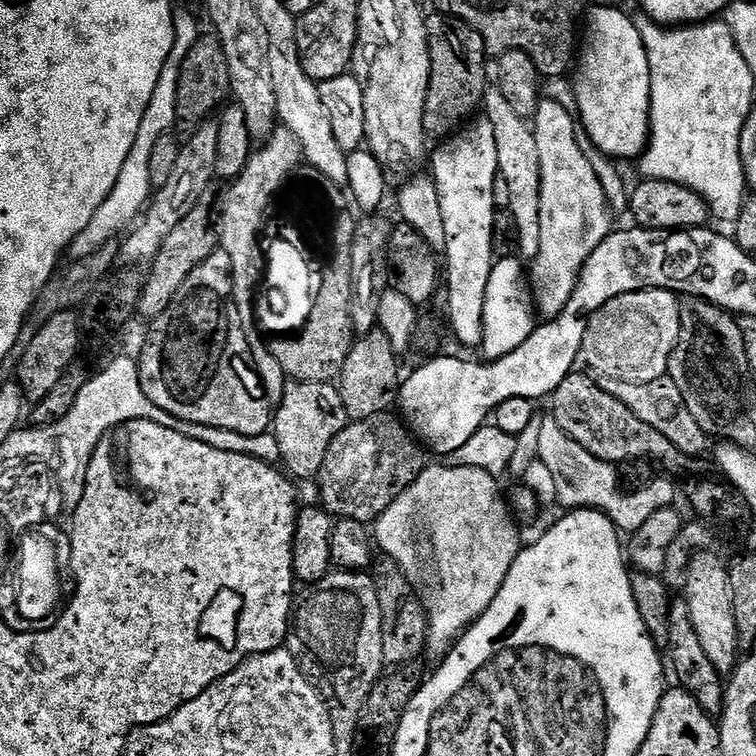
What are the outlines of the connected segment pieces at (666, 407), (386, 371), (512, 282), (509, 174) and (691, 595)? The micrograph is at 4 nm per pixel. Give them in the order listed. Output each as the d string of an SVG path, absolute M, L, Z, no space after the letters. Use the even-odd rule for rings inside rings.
M667 374L662 378L654 378L654 382L642 382L641 384L604 380L602 387L606 390L606 394L618 398L618 402L622 402L622 406L626 406L631 412L638 414L638 418L642 418L642 422L646 422L646 426L654 426L654 430L658 430L658 434L666 434L666 438L670 438L670 442L674 442L674 446L683 456L695 458L707 450L708 443L710 443L708 433L702 430L702 426L698 426L694 414L690 414L690 410L686 406L686 398L682 398L682 390L678 390L678 386L674 386L674 382Z
M381 330L363 333L355 341L338 377L342 406L346 406L349 421L382 415L397 403L402 383L399 362L398 355L391 348L390 338Z
M497 259L492 265L490 282L486 286L479 351L484 352L483 359L488 362L518 350L518 346L522 346L522 342L526 342L526 338L530 338L532 331L538 327L530 280L526 275L525 265L519 259L516 260Z
M499 94L485 95L482 105L487 120L494 126L494 142L498 142L498 166L499 174L507 179L510 189L510 204L507 211L512 214L512 220L516 223L516 236L520 239L519 255L525 261L535 260L540 252L542 242L542 218L540 217L540 158L538 156L538 142L533 125L524 120L506 102L506 98Z
M712 550L698 551L691 558L682 598L688 604L690 622L694 622L694 630L698 634L698 642L702 642L702 650L706 650L706 658L710 658L717 672L731 674L736 669L742 649L736 637L729 565L714 553Z

